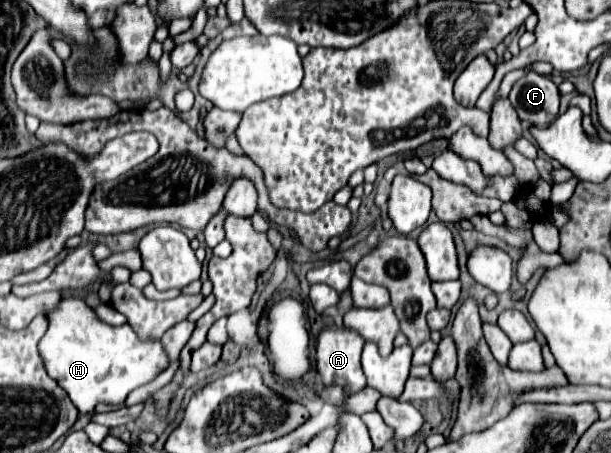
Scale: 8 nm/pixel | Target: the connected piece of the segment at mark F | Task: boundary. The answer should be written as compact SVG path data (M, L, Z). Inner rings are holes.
M531 71L523 79L515 81L509 101L523 121L531 121L533 125L547 125L557 117L559 89L547 75Z

